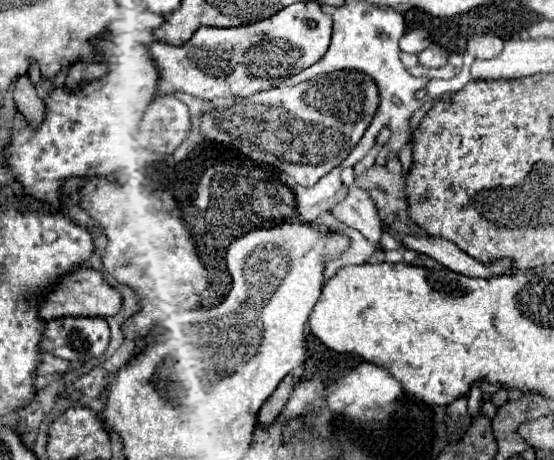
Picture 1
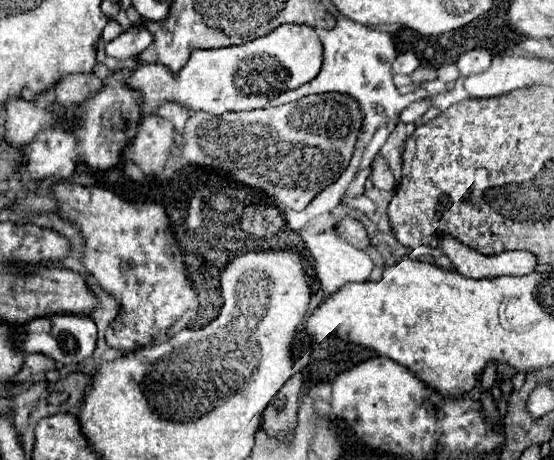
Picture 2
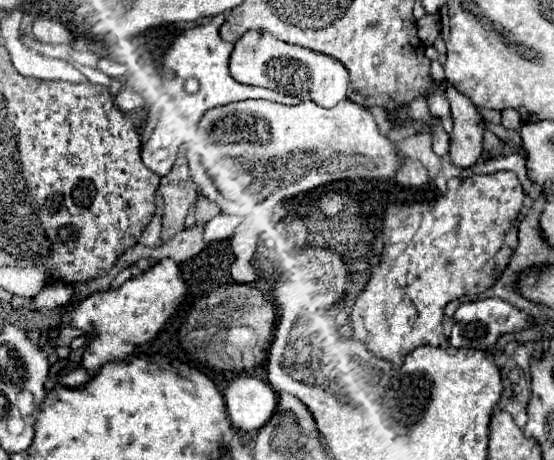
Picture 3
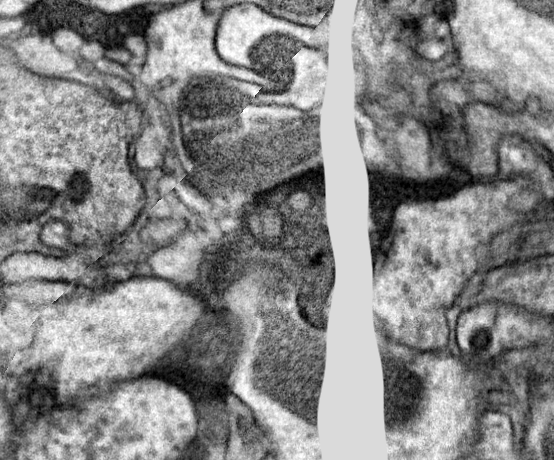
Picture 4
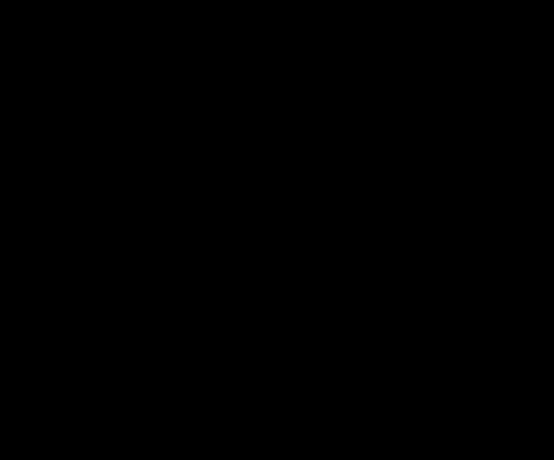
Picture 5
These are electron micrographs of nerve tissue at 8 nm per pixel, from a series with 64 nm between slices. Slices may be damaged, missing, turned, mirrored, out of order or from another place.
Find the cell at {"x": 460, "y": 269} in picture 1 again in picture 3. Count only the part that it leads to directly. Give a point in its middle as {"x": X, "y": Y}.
{"x": 24, "y": 282}

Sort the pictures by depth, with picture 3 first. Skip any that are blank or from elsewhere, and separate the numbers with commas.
3, 4, 2, 1

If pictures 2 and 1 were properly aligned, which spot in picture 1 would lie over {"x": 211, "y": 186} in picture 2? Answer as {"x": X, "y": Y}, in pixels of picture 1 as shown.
{"x": 219, "y": 168}

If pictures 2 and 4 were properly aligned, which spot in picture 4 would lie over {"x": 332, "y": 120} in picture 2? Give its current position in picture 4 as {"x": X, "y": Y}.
{"x": 202, "y": 99}

